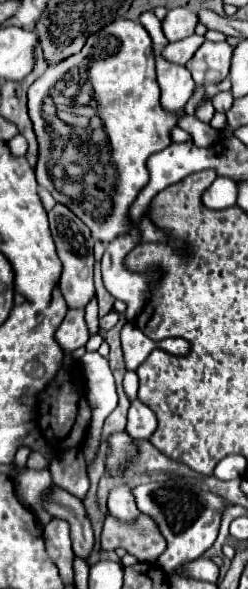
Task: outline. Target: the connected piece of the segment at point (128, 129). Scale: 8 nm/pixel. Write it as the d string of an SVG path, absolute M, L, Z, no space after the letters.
M131 20L111 22L109 26L105 26L105 30L97 32L97 34L93 34L93 38L89 38L89 42L85 44L85 50L81 50L81 54L73 54L73 58L67 58L65 62L61 62L61 66L49 66L45 70L45 74L39 80L35 80L29 88L29 102L27 102L29 118L33 122L33 130L35 130L37 142L39 142L39 158L37 158L37 166L35 166L37 182L39 182L39 186L47 188L57 202L65 204L77 218L81 218L81 222L91 230L91 236L103 244L109 244L115 238L131 232L133 224L129 224L131 222L129 206L135 202L137 194L149 182L149 172L147 172L145 162L151 154L155 154L171 144L171 130L177 126L179 114L165 110L159 102L159 96L161 96L161 90L159 90L159 84L155 80L155 56L153 56L151 38L139 22L131 22Z

